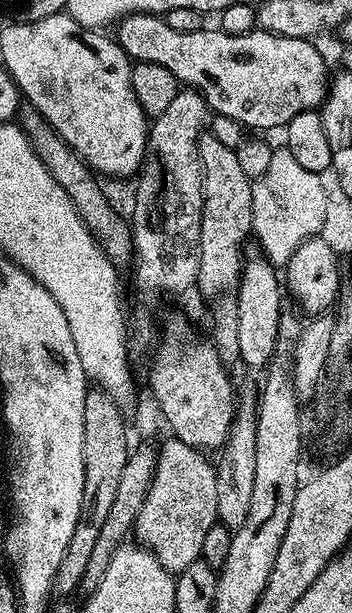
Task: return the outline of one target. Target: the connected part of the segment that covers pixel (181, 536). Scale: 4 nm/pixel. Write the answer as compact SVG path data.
M168 438L164 445L159 445L156 453L156 469L152 485L148 491L146 502L142 502L142 510L138 510L138 518L134 525L134 536L143 547L153 552L168 572L178 574L190 566L190 562L201 559L202 542L210 531L210 526L218 523L218 482L213 461L203 451L194 449L184 442Z

